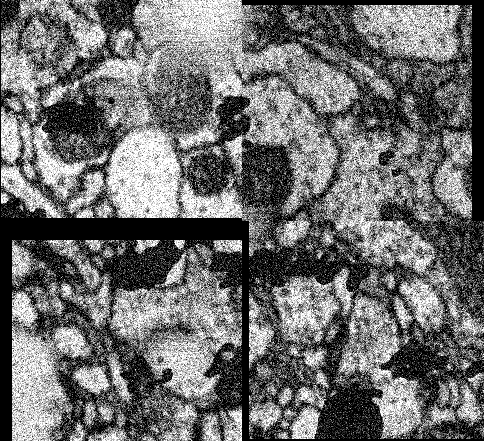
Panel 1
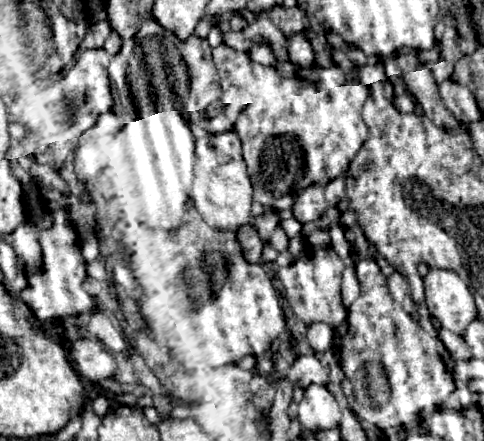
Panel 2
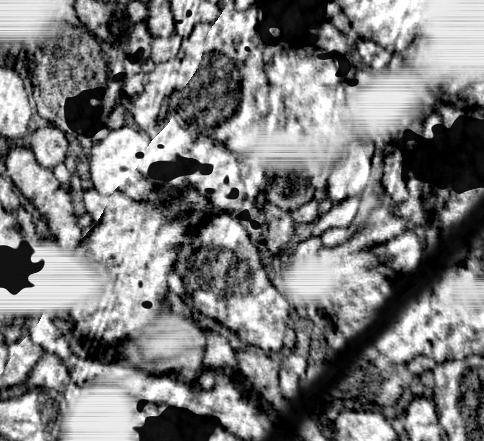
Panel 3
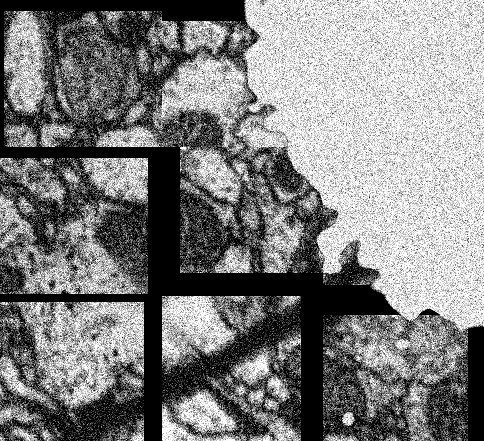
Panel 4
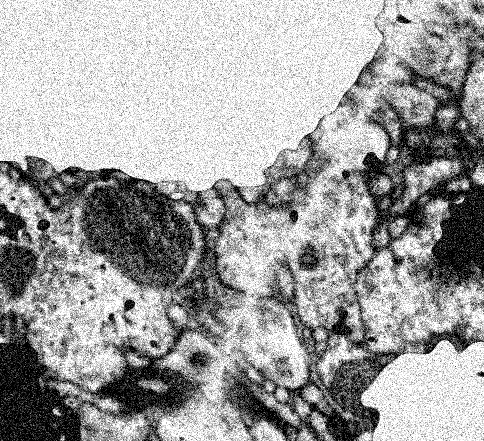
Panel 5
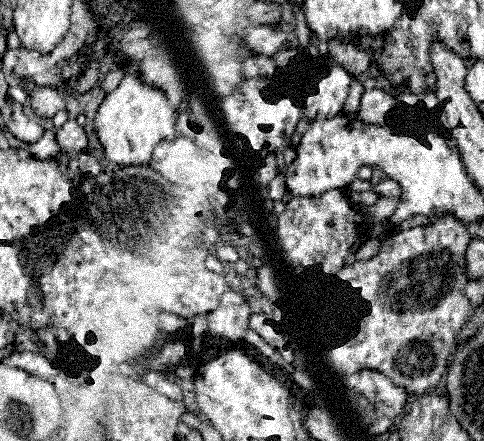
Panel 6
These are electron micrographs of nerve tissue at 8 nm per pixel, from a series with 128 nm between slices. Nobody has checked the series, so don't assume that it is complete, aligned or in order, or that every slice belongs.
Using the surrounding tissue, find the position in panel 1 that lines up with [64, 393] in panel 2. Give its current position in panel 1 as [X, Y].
[47, 406]

